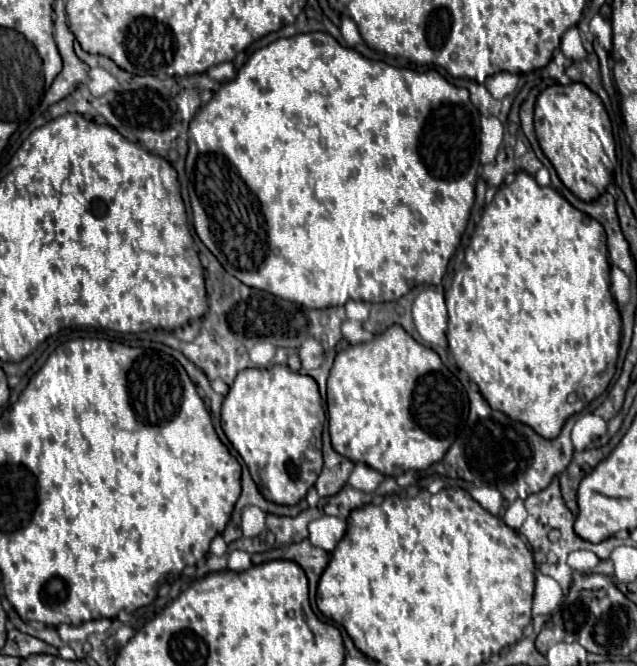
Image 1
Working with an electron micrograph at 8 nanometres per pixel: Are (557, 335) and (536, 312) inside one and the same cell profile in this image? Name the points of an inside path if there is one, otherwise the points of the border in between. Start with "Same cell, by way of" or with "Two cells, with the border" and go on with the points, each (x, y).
Same cell, by way of (542, 327)

